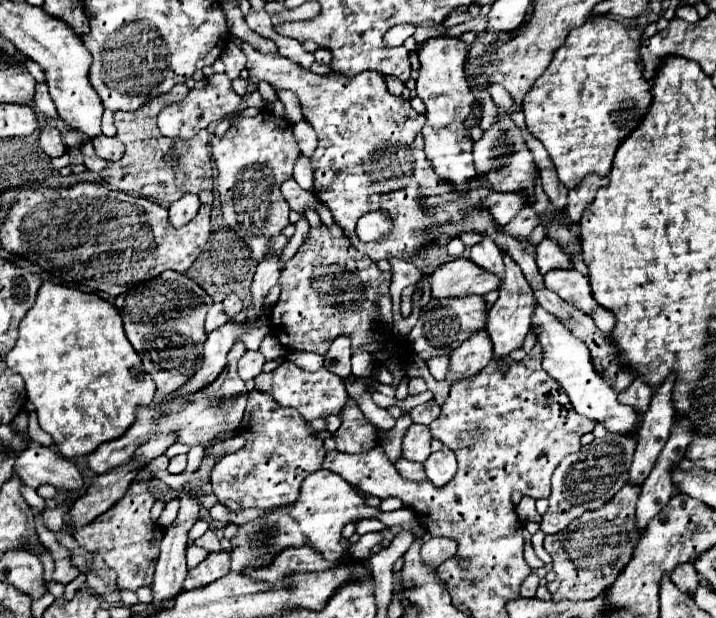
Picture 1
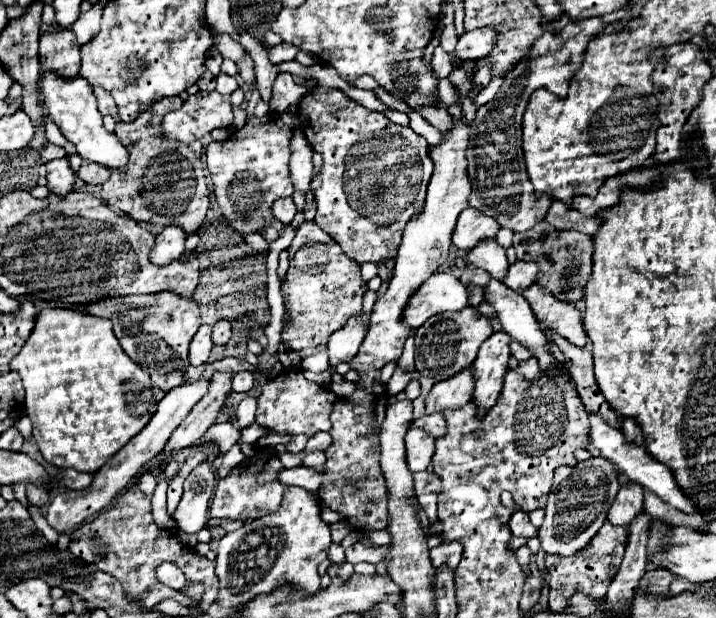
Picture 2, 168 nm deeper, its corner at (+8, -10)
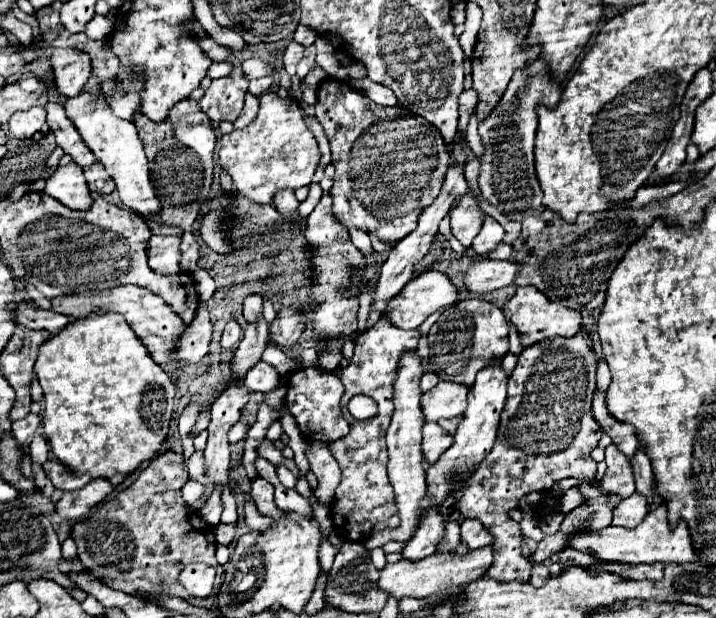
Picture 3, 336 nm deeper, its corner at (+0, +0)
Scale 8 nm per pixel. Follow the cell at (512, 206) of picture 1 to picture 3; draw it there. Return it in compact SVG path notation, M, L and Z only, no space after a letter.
M466 194L458 206L450 210L450 224L454 238L464 246L470 248L472 240L478 236L484 222L484 214L472 194Z

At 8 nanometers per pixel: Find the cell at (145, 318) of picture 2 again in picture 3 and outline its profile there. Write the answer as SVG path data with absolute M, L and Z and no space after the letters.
M116 286L108 292L84 292L84 294L74 294L68 296L66 304L62 298L54 298L52 300L52 310L58 314L66 314L66 316L74 316L74 318L82 318L88 314L106 314L106 312L120 312L128 326L136 332L136 336L140 338L140 342L148 348L150 356L154 358L156 364L160 364L164 370L172 370L178 362L172 362L172 356L176 354L176 342L180 338L180 334L184 332L184 322L180 320L178 314L172 312L172 308L160 298L154 296L152 292L148 292L146 288L140 286Z

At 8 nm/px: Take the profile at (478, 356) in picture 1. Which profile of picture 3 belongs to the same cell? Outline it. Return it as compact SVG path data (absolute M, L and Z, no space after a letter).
M440 380L430 392L422 394L422 412L428 422L438 422L440 418L462 416L466 408L468 388L460 384L450 384Z

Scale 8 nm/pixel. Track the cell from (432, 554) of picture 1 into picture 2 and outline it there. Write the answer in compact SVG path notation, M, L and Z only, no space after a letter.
M448 542L448 544L440 544L436 548L430 550L430 562L434 568L444 568L448 566L450 570L454 570L460 562L462 556L462 546L460 542Z

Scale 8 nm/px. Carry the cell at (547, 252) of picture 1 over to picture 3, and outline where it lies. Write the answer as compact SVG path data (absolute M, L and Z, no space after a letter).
M484 258L480 262L470 264L464 276L464 286L468 292L474 292L474 294L494 292L498 288L510 286L514 282L516 270L518 270L518 264Z

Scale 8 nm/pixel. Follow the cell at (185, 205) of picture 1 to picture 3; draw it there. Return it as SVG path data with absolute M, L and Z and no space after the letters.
M152 236L146 244L148 266L160 274L180 272L180 236Z

